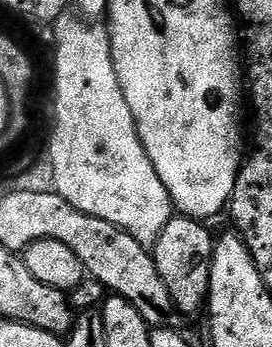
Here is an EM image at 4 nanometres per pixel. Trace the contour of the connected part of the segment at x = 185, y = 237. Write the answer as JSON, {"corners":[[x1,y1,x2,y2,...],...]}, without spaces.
{"corners":[[173,216,169,224,161,228,161,236,157,236,153,247,155,267,180,315,195,314,198,310,202,311,207,304,213,234,211,238,210,232,203,226,206,225,202,221]]}

